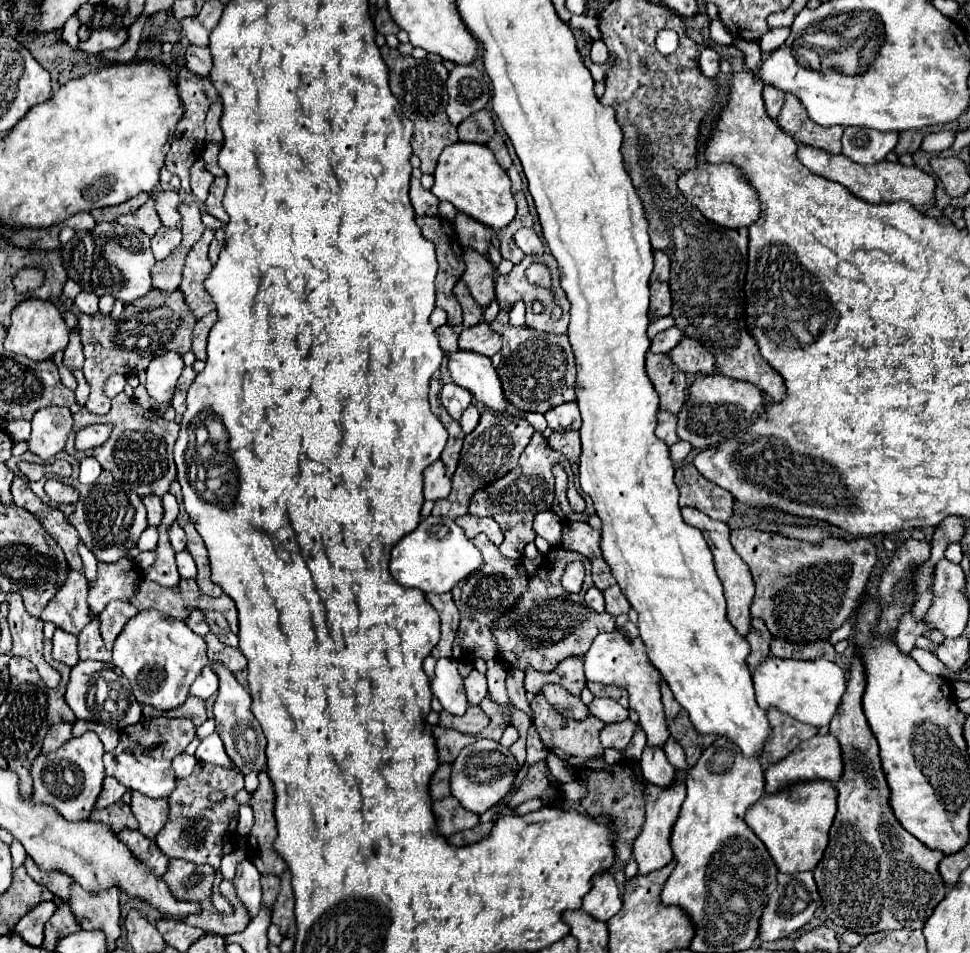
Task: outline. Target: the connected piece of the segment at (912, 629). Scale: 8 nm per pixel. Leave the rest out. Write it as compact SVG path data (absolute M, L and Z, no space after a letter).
M902 614L898 628L896 628L896 640L898 640L898 648L902 648L902 652L910 652L916 646L916 640L924 634L924 632L934 630L929 625L916 622L910 614Z

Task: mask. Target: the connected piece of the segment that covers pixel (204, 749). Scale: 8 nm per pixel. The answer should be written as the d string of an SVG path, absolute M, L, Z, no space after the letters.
M216 732L200 742L200 746L196 750L196 760L208 762L208 764L214 764L214 766L222 766L222 768L228 768L228 770L236 770L234 762L228 758L224 744L222 744L222 740Z

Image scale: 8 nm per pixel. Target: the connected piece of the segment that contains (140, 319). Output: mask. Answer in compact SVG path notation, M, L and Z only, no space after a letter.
M152 290L144 300L136 300L136 304L124 306L120 322L114 326L114 320L106 314L82 314L70 304L70 300L62 302L66 308L72 308L78 316L80 336L84 344L84 376L90 384L90 398L84 404L90 412L104 415L110 411L111 399L104 396L104 382L112 374L140 374L148 368L150 360L160 354L160 350L174 350L184 354L192 346L192 330L196 326L196 316L188 308L184 294L180 290L166 294L162 290Z

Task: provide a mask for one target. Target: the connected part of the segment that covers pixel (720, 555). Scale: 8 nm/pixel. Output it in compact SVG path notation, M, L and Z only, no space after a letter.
M684 506L682 508L682 518L686 524L690 526L696 526L698 530L702 530L712 554L714 554L714 564L716 564L716 572L718 572L718 578L724 586L724 596L726 596L726 604L728 604L728 620L730 624L738 630L740 636L748 636L750 628L752 628L752 616L750 616L750 604L752 604L752 598L754 598L754 582L752 582L752 576L750 576L750 570L748 566L742 562L742 558L734 552L728 536L730 536L730 528L724 524L724 522L716 522L708 516L704 516L702 512L698 512L696 508L690 508L690 506Z

